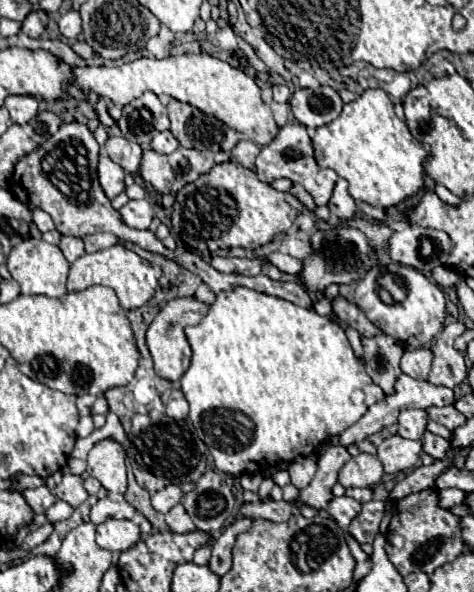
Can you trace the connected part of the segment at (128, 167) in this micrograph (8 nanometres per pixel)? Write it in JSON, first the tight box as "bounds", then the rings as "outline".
{"bounds":[102,135,142,173],"outline":[[[110,135],[106,139],[106,143],[102,145],[102,153],[108,155],[114,163],[118,163],[124,171],[138,173],[140,157],[142,157],[142,149],[140,149],[138,143],[132,143],[128,139],[124,139],[124,137]]]}

